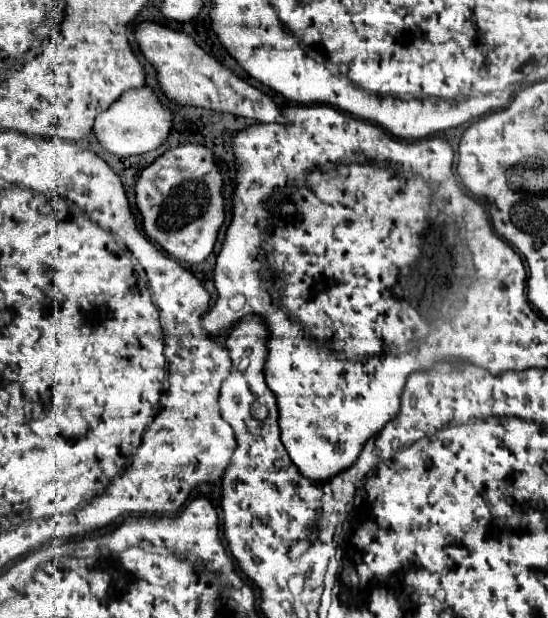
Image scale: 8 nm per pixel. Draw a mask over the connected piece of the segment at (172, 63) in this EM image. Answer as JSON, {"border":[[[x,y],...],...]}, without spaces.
{"border":[[[150,21],[140,23],[134,35],[144,57],[156,67],[160,87],[168,99],[174,99],[182,105],[196,105],[220,113],[248,117],[258,123],[286,123],[282,109],[272,101],[272,97],[206,53],[198,43],[194,43],[190,35]]]}

